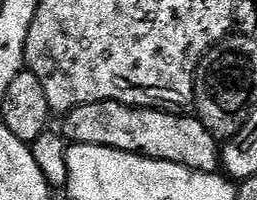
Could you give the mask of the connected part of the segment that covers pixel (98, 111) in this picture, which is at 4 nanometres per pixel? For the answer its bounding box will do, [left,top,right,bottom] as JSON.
[61,102,221,174]

